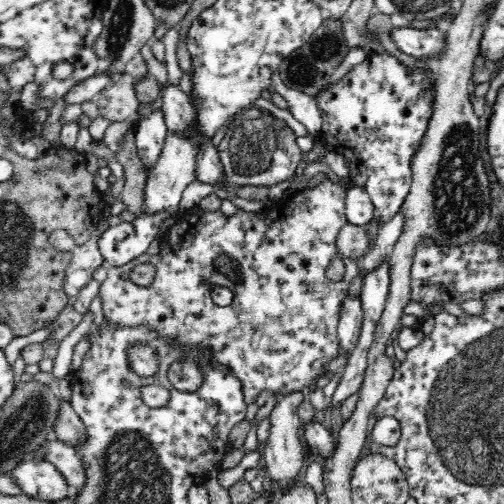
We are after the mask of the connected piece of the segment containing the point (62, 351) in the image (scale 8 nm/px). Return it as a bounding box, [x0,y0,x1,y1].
[50,311,94,380]

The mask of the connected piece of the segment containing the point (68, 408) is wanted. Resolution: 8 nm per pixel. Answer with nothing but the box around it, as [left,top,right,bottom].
[53,397,86,446]

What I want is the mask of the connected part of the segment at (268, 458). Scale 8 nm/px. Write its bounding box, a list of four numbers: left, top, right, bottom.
[263,390,306,492]

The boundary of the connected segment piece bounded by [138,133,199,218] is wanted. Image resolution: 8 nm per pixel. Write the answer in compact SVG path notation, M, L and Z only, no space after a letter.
M168 134L164 149L160 157L158 157L158 161L148 169L146 187L144 187L144 211L138 218L152 218L152 216L158 216L158 214L162 214L162 212L175 213L175 210L177 210L180 205L184 188L197 178L194 176L194 172L197 172L196 156L198 146L199 142L197 142L196 139L181 138L176 134Z

